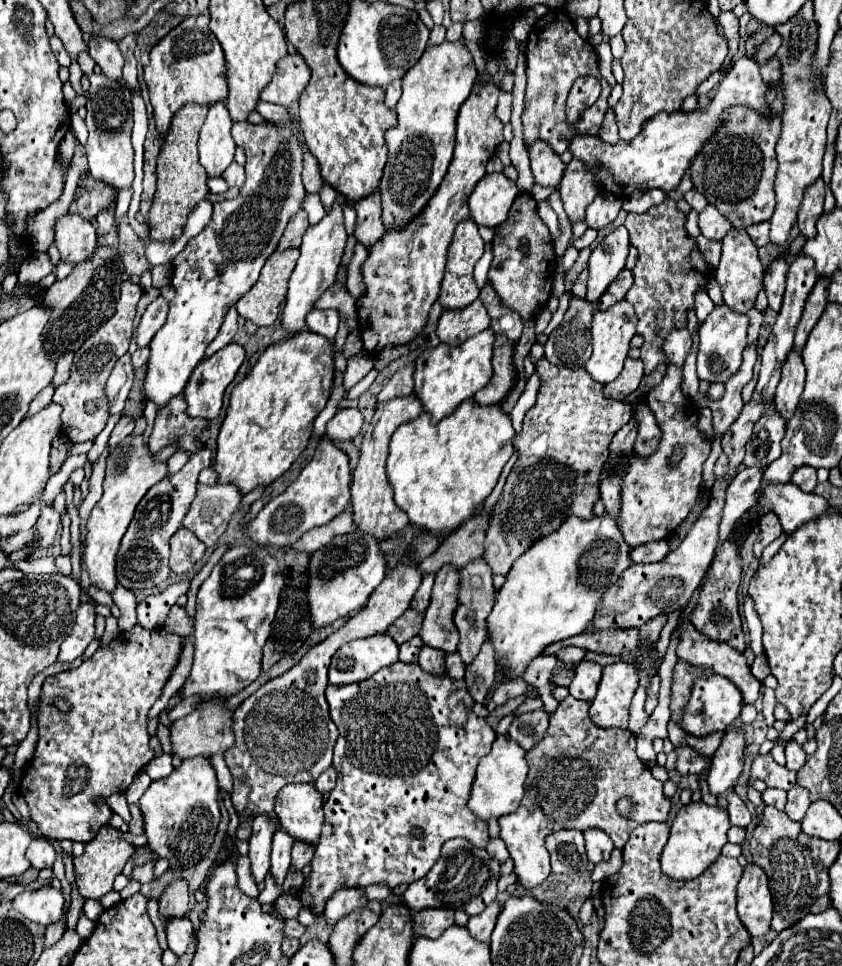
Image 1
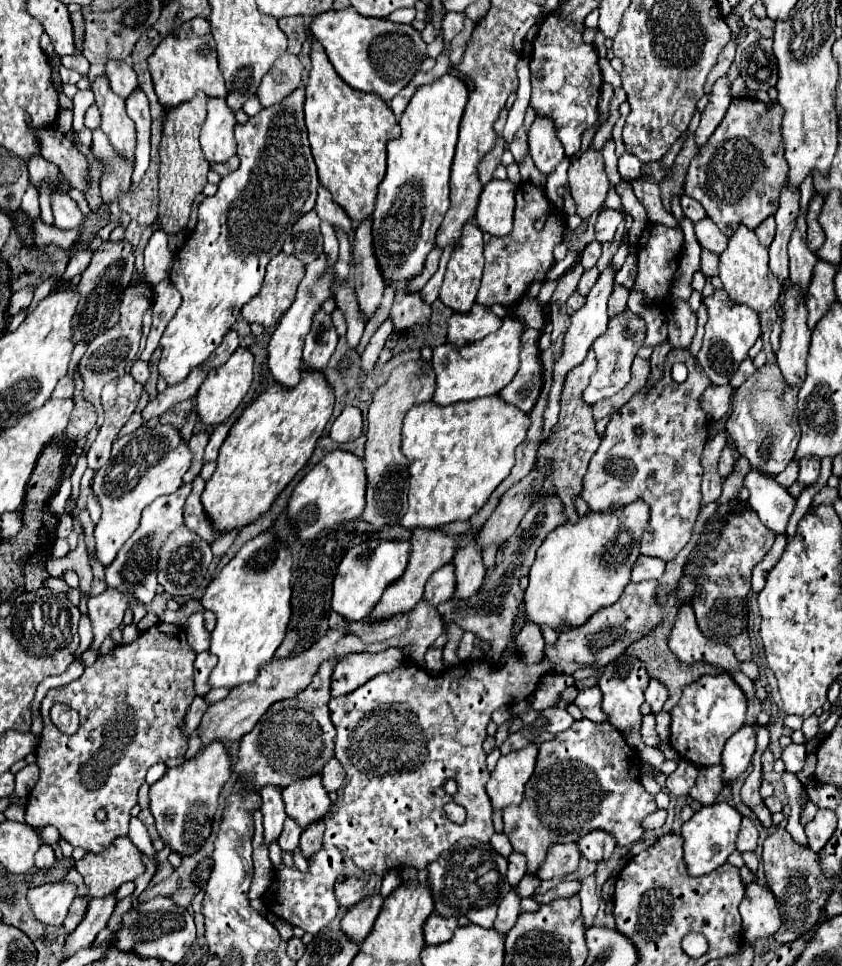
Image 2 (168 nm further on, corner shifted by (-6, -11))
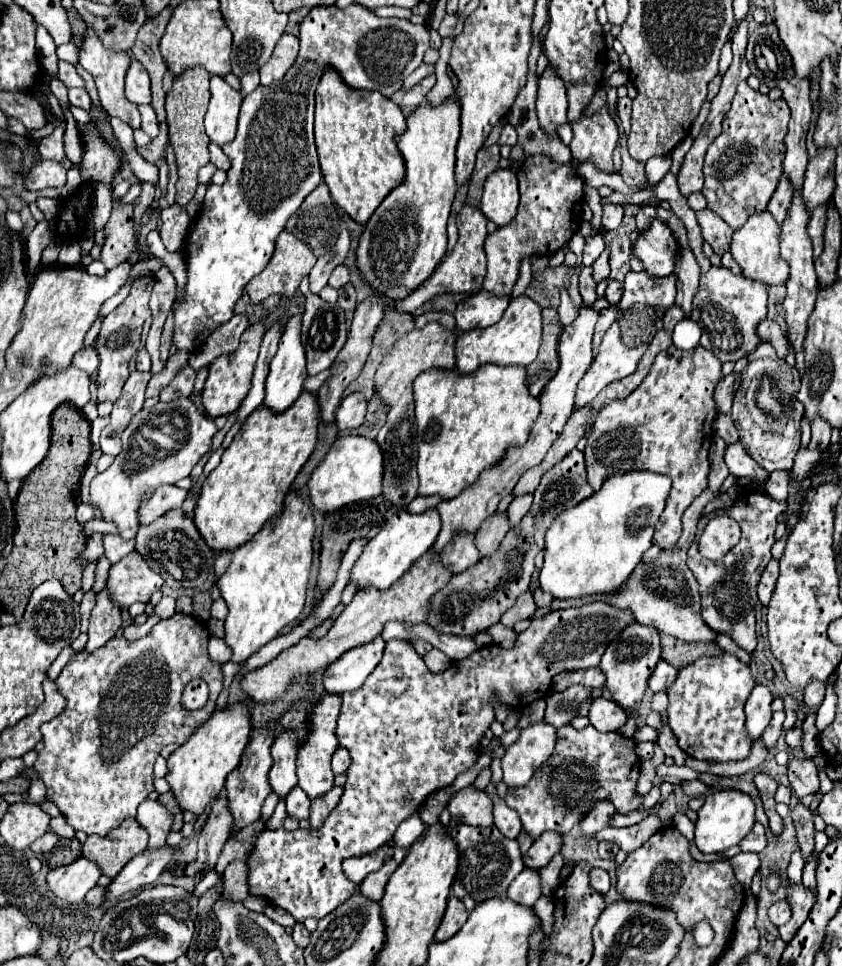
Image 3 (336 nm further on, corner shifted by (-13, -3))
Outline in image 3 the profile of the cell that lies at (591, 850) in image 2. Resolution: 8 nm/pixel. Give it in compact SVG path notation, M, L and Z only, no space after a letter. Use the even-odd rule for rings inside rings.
M600 801L594 805L594 809L582 819L580 823L580 829L582 829L582 835L584 837L594 837L596 833L600 833L602 829L610 827L610 821L614 817L616 809L610 801Z

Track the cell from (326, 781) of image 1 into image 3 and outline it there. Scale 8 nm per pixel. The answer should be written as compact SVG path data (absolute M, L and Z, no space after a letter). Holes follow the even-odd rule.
M338 747L334 757L332 757L332 771L334 775L344 775L350 767L350 755L348 755L348 749L344 747Z

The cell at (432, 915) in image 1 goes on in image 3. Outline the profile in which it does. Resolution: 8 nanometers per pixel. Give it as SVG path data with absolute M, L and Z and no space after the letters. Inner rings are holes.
M450 897L448 899L448 907L446 907L446 913L442 917L442 923L434 935L434 941L446 941L450 939L468 919L468 911L464 907L462 901L458 901L456 897Z

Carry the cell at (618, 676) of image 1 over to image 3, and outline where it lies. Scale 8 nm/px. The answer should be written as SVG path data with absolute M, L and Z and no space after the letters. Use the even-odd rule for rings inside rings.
M632 623L628 625L612 645L608 645L600 669L606 675L606 687L612 693L612 699L624 707L632 709L636 703L642 701L646 687L648 687L648 677L652 675L652 669L656 669L656 663L660 661L660 633L652 627Z

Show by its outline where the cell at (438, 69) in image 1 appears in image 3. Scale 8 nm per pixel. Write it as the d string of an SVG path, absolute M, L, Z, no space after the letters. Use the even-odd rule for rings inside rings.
M448 97L440 105L430 105L428 101L420 103L408 117L408 129L402 135L396 135L396 145L402 153L406 177L394 187L374 215L364 225L364 233L358 243L358 267L366 283L388 299L402 299L410 295L420 283L424 283L442 261L446 253L446 223L456 195L454 181L454 157L460 137L460 101L458 97Z

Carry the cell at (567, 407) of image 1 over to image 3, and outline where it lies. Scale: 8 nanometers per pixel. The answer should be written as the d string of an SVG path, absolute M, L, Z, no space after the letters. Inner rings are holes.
M608 307L602 315L600 315L600 319L598 319L598 323L596 323L596 331L594 331L594 347L592 347L592 351L596 353L598 351L598 347L600 347L600 341L602 341L602 335L604 335L604 331L614 323L614 319L616 319L616 315L618 315L618 307Z

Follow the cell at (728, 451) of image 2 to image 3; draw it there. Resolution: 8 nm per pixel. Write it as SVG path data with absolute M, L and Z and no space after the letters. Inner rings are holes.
M718 413L716 421L714 421L714 429L716 429L716 435L720 435L726 441L726 445L732 445L738 441L738 431L736 431L730 415Z

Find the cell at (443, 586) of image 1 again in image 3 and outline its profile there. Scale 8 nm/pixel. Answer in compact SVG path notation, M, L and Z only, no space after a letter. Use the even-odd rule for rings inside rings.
M494 513L492 517L488 517L482 527L476 531L476 547L480 549L482 557L492 557L500 545L500 541L504 539L504 535L508 533L508 521L506 521L506 513L498 515Z

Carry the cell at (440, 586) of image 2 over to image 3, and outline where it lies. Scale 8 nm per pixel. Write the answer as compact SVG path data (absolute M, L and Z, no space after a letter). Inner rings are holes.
M460 535L456 537L454 541L450 541L442 553L440 553L440 561L444 567L448 567L454 575L456 573L462 573L464 569L472 567L478 559L480 559L480 553L478 549L474 547L474 541L472 541L474 535Z

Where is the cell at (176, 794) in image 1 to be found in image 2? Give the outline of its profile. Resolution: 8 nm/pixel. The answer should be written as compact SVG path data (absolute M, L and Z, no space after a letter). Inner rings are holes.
M213 741L203 747L193 759L183 761L177 767L169 767L167 773L151 785L149 809L153 811L157 831L161 839L177 853L195 853L211 833L213 815L217 811L217 799L231 777L231 757L223 743Z

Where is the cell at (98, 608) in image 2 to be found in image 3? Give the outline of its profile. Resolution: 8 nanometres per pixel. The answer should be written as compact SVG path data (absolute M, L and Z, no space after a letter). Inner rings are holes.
M132 551L124 559L120 559L116 565L112 565L108 573L108 595L112 597L112 603L124 611L132 603L148 603L152 593L160 591L164 585L164 579L154 573L146 561L140 557L140 553Z

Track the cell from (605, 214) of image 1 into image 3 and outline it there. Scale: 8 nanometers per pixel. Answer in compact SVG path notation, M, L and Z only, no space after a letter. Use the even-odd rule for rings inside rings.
M606 205L604 215L602 215L602 227L606 231L616 229L622 223L622 215L624 215L624 211L622 211L620 205Z

